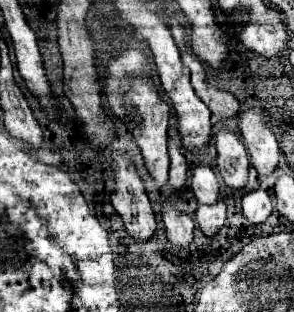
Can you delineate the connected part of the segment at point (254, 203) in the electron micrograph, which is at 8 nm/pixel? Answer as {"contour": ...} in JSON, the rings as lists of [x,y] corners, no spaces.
{"contour":[[[254,189],[242,195],[242,211],[250,223],[264,223],[272,209],[274,203],[264,189]]]}

